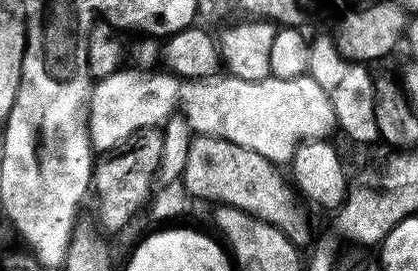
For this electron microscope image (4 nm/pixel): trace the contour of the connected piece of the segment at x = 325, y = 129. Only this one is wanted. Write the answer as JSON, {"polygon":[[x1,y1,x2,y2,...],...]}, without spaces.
{"polygon":[[309,73,295,78,275,78,264,80,244,80,233,76,203,77,191,81,190,95,183,100,184,117,190,122,195,135,207,134,228,140,232,144,240,144,240,148,248,148,269,162,275,164,289,163,297,148,304,142,314,139,329,139,334,128,339,125,337,112,333,108,331,91,325,90,310,77]]}

